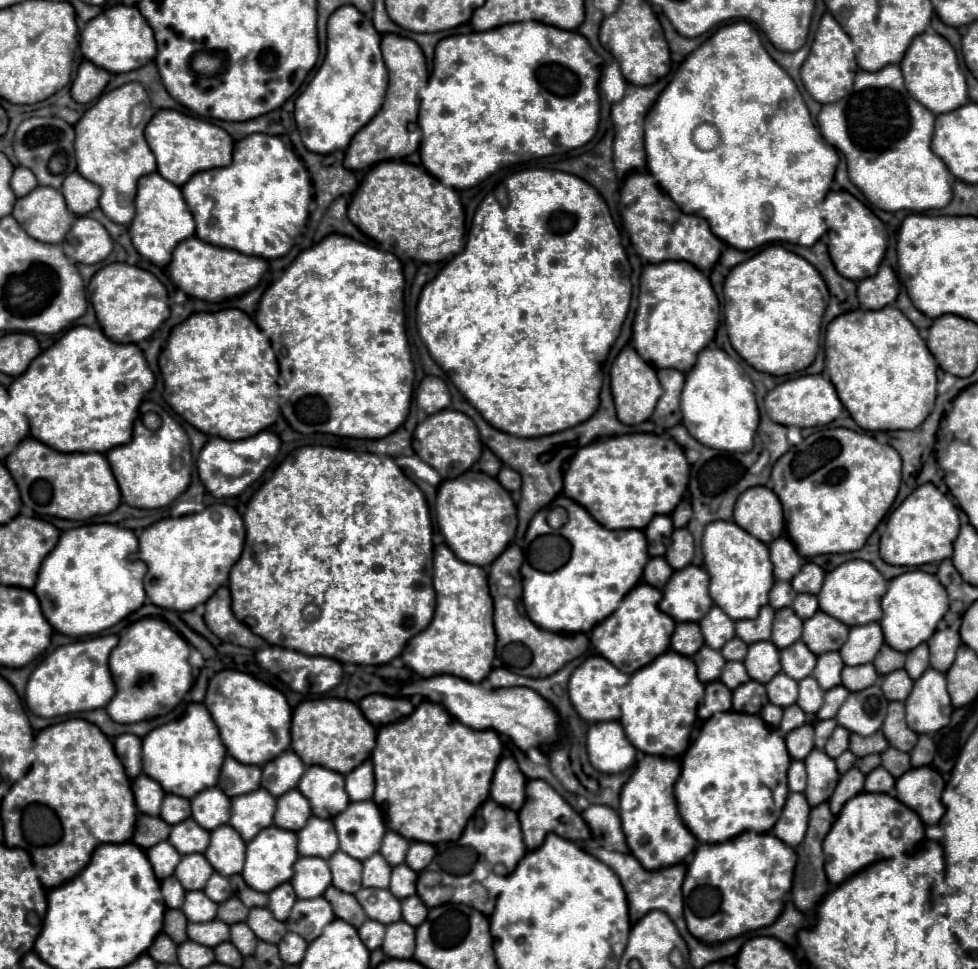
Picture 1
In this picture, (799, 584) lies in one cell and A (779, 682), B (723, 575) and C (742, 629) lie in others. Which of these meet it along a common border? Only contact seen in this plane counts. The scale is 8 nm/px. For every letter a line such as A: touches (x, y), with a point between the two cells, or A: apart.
A: apart
B: apart
C: apart

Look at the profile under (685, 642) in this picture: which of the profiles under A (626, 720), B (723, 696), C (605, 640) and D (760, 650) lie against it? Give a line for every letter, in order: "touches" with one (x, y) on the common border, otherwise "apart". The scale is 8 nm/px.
A: touches (680, 653)
B: apart
C: touches (671, 636)
D: apart

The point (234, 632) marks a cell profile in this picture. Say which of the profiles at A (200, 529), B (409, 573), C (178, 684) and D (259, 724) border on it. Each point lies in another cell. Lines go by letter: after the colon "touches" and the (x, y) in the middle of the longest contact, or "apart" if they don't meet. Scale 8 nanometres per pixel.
A: touches (214, 593)
B: touches (241, 620)
C: apart
D: apart

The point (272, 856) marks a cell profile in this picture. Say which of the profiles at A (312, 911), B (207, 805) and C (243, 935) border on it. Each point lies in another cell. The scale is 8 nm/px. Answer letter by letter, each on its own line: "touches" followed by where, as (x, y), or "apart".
A: apart
B: apart
C: apart

